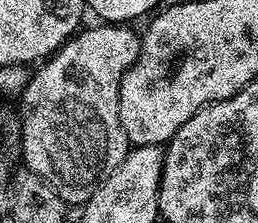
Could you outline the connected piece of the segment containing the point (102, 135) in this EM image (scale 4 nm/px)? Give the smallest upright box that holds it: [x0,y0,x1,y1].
[19,23,140,203]

